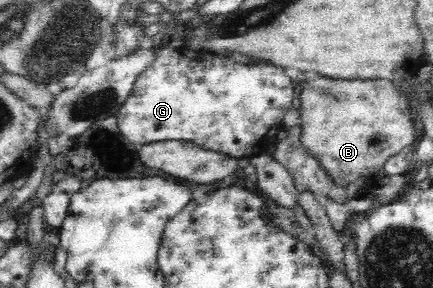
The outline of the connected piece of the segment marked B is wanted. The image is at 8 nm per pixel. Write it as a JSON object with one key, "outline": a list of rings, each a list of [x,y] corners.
{"outline":[[[324,76],[312,80],[312,82],[303,82],[301,107],[298,109],[301,115],[301,143],[320,161],[320,166],[332,177],[332,182],[334,184],[340,184],[341,186],[346,186],[346,184],[352,184],[354,179],[361,178],[361,176],[378,176],[381,178],[380,174],[376,172],[382,172],[382,164],[390,158],[393,154],[403,153],[409,146],[414,142],[416,138],[416,132],[414,128],[414,122],[412,118],[412,110],[410,109],[410,98],[407,94],[402,94],[401,91],[390,83],[388,80],[333,80]]]}

